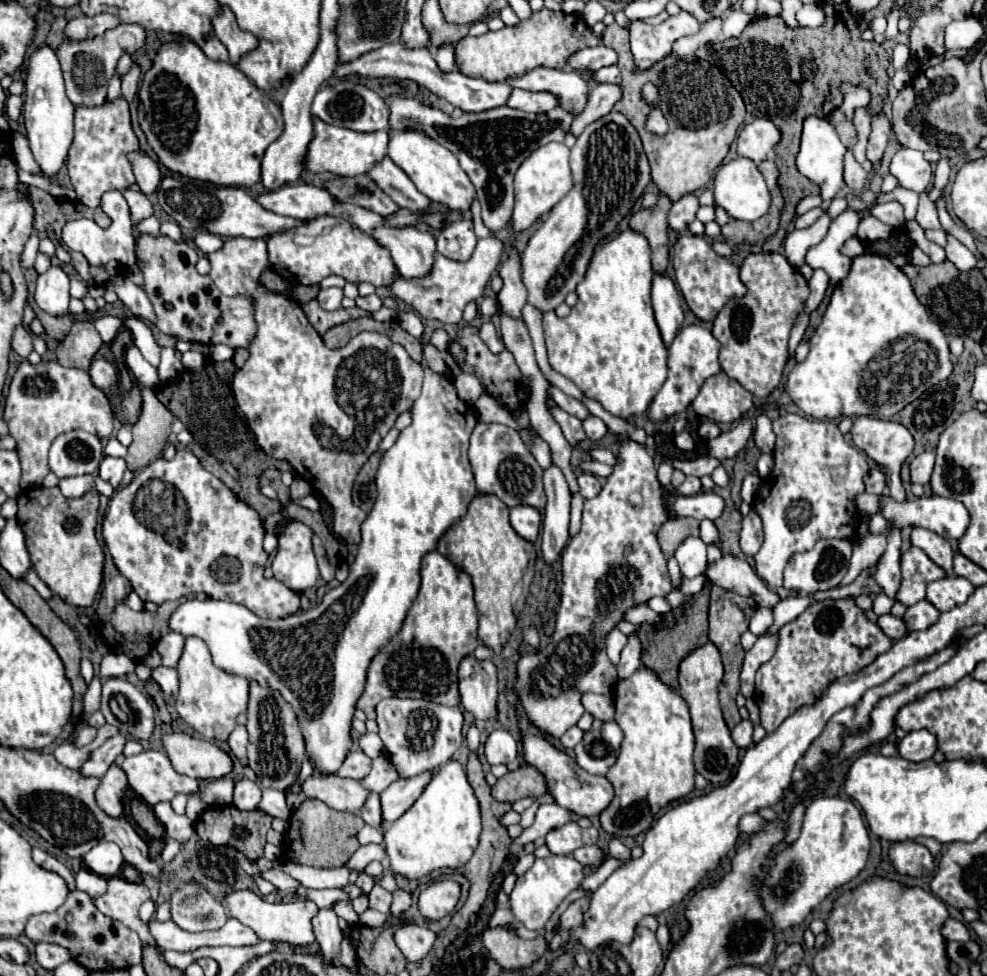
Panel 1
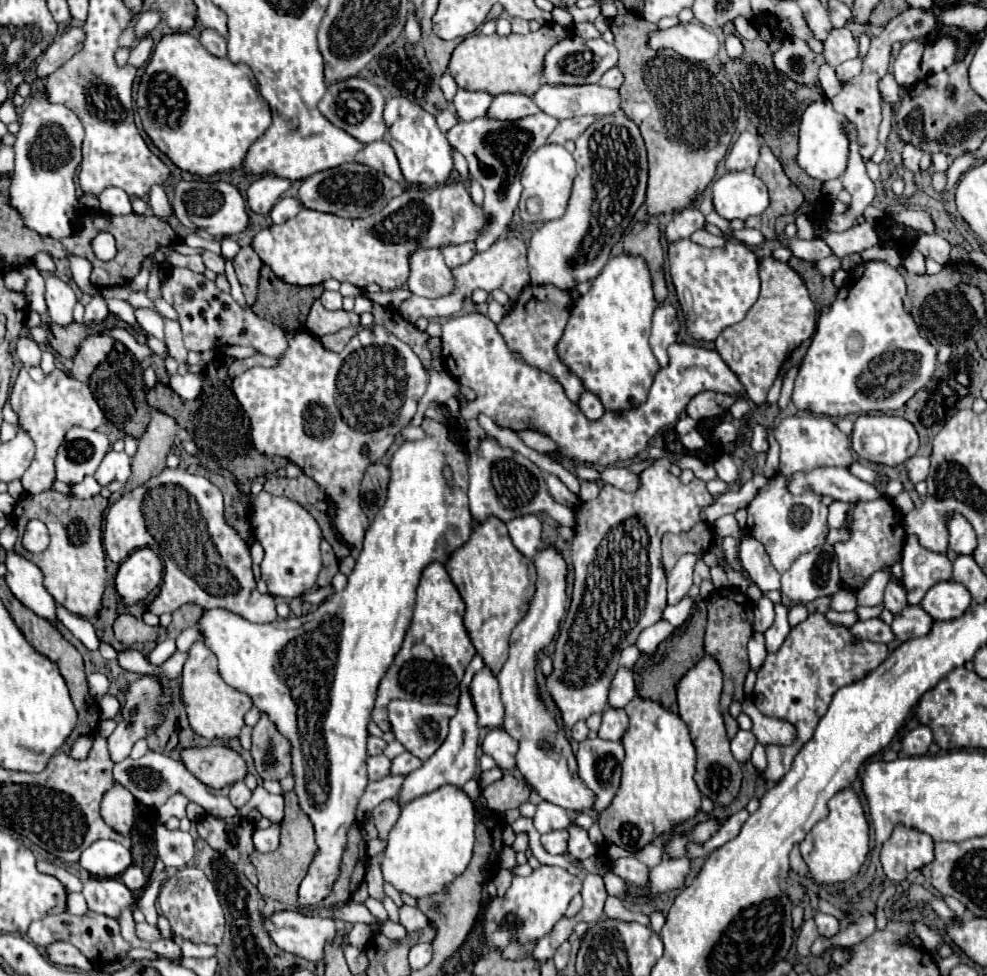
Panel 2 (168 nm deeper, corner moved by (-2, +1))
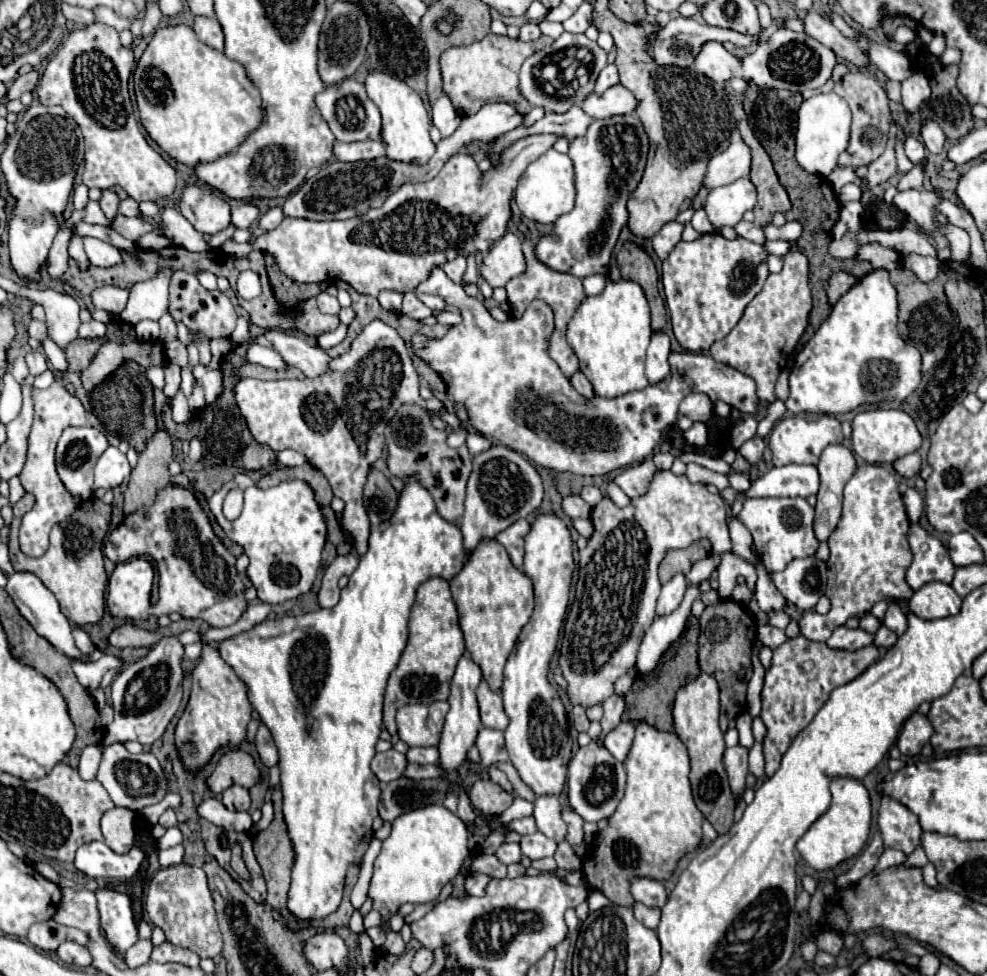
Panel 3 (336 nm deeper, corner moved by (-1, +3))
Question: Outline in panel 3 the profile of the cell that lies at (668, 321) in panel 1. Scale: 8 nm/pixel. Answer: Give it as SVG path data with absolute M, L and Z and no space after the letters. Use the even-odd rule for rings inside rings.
M654 332L646 354L646 378L650 384L658 384L668 376L670 372L668 354L670 354L670 338L666 336L666 332Z

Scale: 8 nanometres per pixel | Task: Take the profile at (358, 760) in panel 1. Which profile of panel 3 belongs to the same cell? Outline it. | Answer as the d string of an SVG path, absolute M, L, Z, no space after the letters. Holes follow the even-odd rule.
M390 748L388 752L378 752L374 756L374 760L372 760L372 772L384 784L400 778L406 766L408 766L406 756L400 754L400 752L396 752L394 748Z

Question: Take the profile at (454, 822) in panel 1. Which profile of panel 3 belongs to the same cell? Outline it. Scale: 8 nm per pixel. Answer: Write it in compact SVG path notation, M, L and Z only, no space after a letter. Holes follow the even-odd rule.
M432 804L432 806L426 806L426 808L418 808L418 810L412 810L412 812L406 812L402 816L398 816L394 822L392 822L392 832L390 836L384 840L382 844L382 852L378 854L376 862L374 862L374 874L372 874L372 880L370 880L370 890L368 890L368 896L372 898L372 908L380 912L382 916L382 928L386 930L388 928L388 920L392 916L396 916L398 908L406 902L412 902L412 904L422 904L422 902L430 902L434 900L442 886L448 884L462 868L464 860L470 856L468 852L468 832L466 832L466 826L464 822L448 812L444 806L438 806L438 804Z

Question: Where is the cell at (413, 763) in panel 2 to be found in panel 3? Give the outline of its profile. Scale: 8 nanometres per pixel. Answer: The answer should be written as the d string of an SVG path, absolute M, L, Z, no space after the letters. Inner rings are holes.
M426 746L426 748L410 748L408 750L408 760L412 764L436 764L440 754L436 746Z

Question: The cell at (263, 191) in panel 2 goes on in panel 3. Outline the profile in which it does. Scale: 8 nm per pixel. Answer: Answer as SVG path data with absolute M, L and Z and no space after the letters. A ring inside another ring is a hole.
M244 202L240 208L232 210L232 226L236 230L246 230L250 228L258 218L258 206L256 202Z

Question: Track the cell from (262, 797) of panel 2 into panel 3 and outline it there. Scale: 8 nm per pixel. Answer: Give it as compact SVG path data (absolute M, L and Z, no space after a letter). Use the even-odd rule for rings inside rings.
M266 802L266 804L262 806L262 818L254 824L254 828L252 828L250 832L256 834L258 830L264 830L264 828L272 822L272 816L274 816L274 812L272 812L272 802Z

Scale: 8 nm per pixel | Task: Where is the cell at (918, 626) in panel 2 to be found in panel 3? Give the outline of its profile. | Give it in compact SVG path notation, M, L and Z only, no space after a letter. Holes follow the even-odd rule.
M880 626L878 632L874 634L874 646L878 646L878 648L892 648L892 644L896 640L898 640L898 636L892 630L888 630L886 626Z

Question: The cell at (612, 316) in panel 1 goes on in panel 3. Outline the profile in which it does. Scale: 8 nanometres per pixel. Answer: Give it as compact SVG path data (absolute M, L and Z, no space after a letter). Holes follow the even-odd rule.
M608 280L606 290L600 296L586 298L580 304L568 326L568 342L580 360L580 370L590 380L594 394L602 398L618 398L648 386L644 360L650 336L648 300L644 290L632 280Z

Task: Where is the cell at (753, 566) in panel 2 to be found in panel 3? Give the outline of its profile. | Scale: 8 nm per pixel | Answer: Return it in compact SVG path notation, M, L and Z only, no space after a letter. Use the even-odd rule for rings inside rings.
M762 564L756 566L758 572L758 582L756 582L756 602L764 612L782 612L786 606L784 596L780 596L780 592L776 590L776 586L770 580L770 574L766 572L766 568Z

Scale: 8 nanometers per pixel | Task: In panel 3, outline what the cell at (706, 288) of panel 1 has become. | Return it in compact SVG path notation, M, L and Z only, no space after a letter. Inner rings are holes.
M704 234L694 242L678 242L662 262L662 284L674 336L688 352L708 352L742 318L748 302L762 290L768 278L766 250L744 238L726 240L720 234Z

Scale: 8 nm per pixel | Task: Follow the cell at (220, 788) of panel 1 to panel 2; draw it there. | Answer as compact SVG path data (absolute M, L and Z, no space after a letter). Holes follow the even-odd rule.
M175 794L171 796L161 808L159 808L159 820L161 822L167 822L169 816L177 816L177 818L183 818L185 816L185 808L189 804L189 798L185 798L183 794Z

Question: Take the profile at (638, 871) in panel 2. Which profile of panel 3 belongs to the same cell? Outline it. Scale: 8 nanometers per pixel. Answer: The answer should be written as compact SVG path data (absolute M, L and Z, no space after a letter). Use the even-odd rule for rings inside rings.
M634 878L632 880L632 896L650 908L662 908L668 902L668 894L662 886L662 882L650 880L650 878Z

